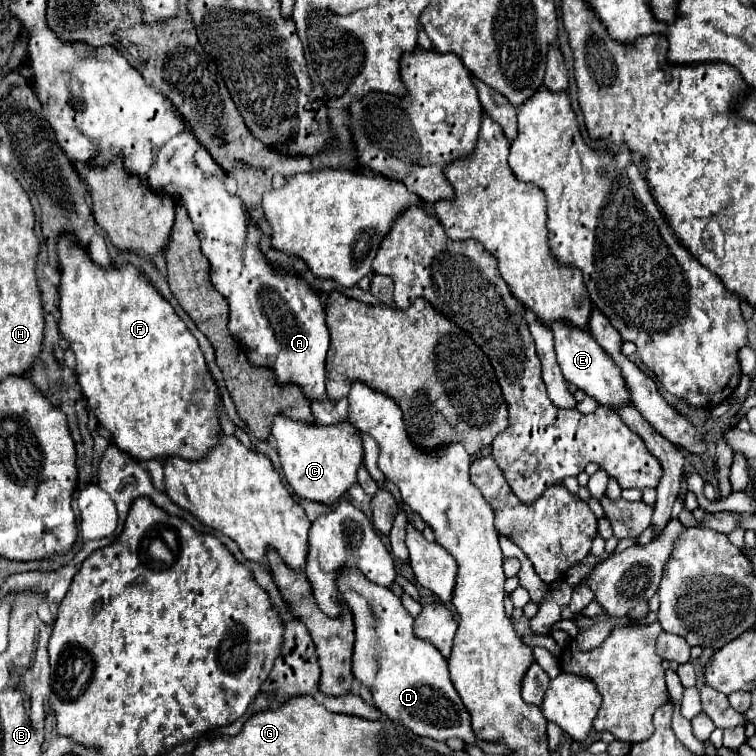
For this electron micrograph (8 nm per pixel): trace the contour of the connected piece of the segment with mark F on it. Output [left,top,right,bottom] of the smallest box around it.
[57,237,219,459]

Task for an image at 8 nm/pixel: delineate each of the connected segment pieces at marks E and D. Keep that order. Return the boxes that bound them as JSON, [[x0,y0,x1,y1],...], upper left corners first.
[[551,321,629,407],[337,569,511,755]]

